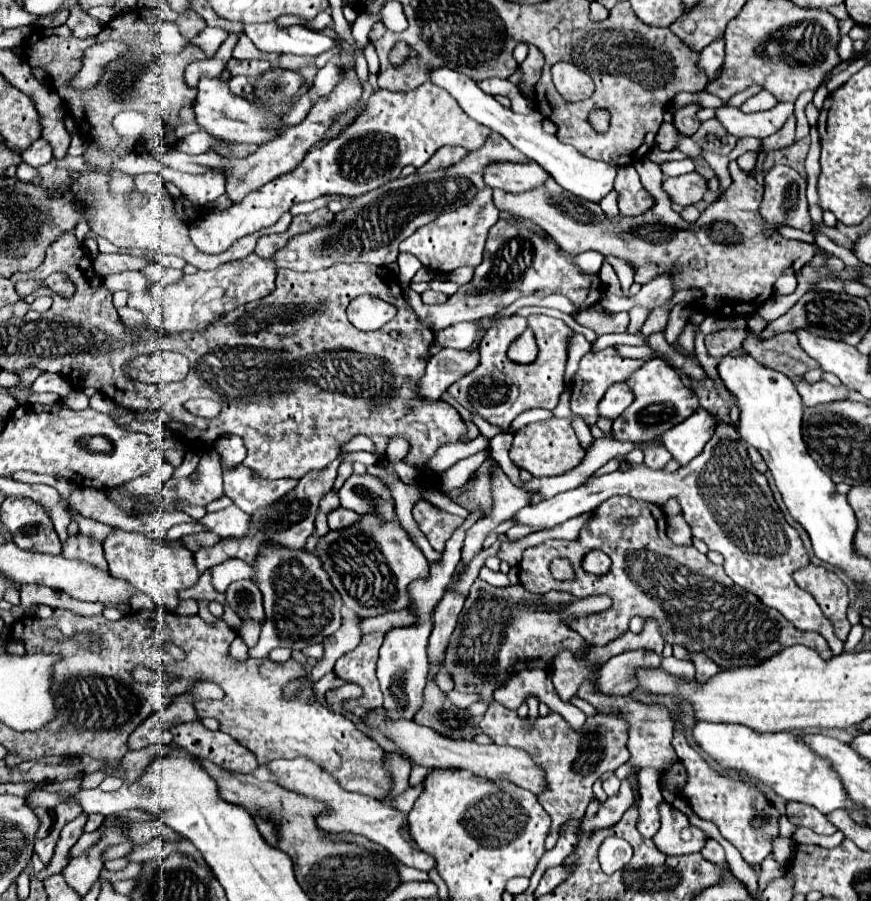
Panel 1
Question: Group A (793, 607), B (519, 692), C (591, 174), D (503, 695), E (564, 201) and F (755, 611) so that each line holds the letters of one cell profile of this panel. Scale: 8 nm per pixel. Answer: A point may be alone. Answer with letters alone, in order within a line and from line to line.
A
B D
C
E
F

